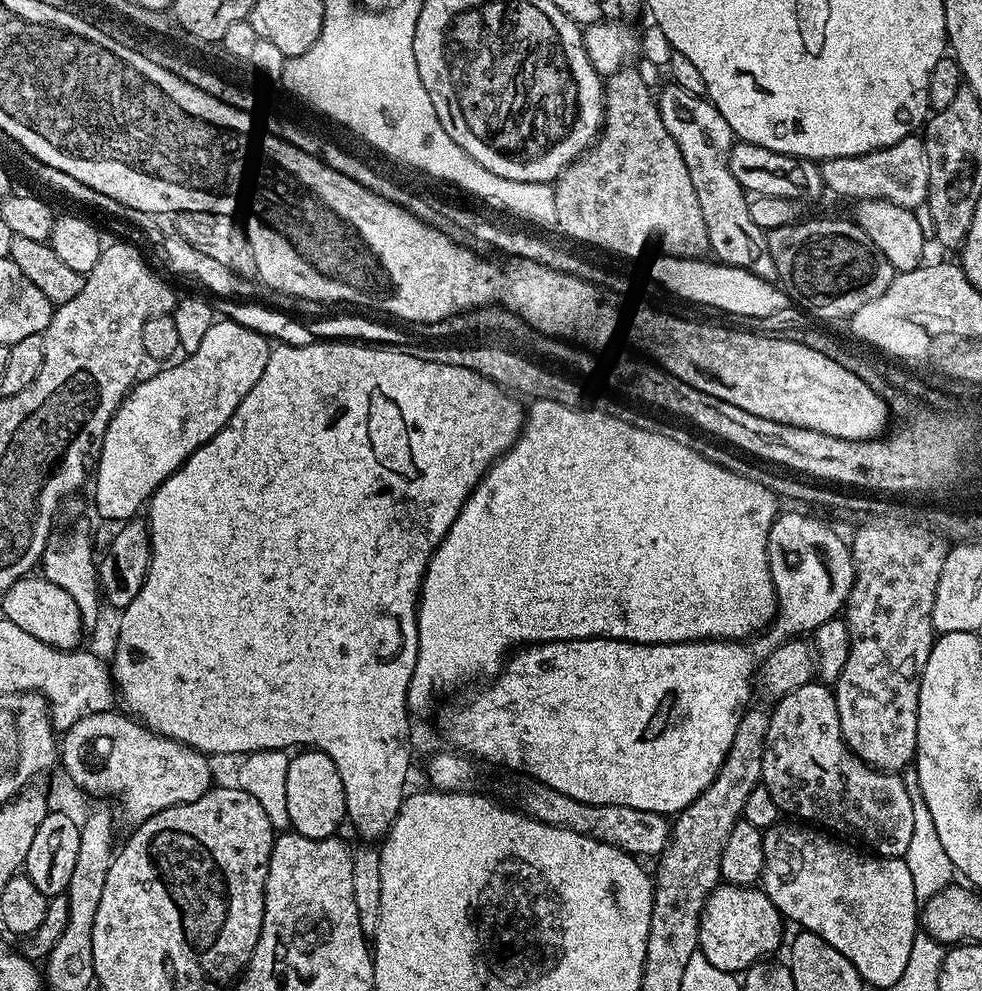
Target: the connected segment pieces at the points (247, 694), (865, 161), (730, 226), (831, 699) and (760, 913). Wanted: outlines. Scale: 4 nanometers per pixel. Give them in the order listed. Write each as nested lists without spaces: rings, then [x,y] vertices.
[[[277,343],[268,353],[262,378],[242,398],[230,422],[152,495],[146,505],[148,537],[152,540],[150,566],[142,590],[121,611],[121,630],[110,671],[119,703],[125,704],[128,716],[159,736],[188,744],[209,757],[240,758],[258,750],[296,750],[301,746],[324,752],[342,778],[347,823],[352,823],[353,830],[364,839],[361,841],[376,842],[387,836],[406,802],[404,787],[412,764],[408,687],[418,658],[416,606],[428,563],[477,482],[524,431],[526,408],[515,395],[472,369],[424,361],[392,346],[351,343]]]
[[[909,134],[894,146],[879,148],[866,154],[830,158],[820,164],[825,189],[844,200],[885,200],[903,208],[917,209],[927,201],[930,162],[926,162],[926,146],[919,135]]]
[[[668,84],[658,92],[658,103],[662,122],[666,122],[670,138],[678,142],[686,170],[690,170],[694,194],[698,194],[698,206],[702,206],[702,214],[706,218],[711,255],[719,263],[740,267],[763,279],[775,281],[776,267],[774,254],[770,254],[768,233],[758,226],[758,222],[754,222],[749,197],[730,170],[734,143],[730,126],[711,100],[700,96],[695,96],[690,89],[683,88],[680,84]]]
[[[813,682],[779,697],[775,704],[776,709],[773,707],[770,712],[770,730],[766,730],[762,787],[770,790],[781,813],[788,815],[789,812],[792,815],[789,817],[797,821],[811,822],[833,833],[849,832],[865,840],[877,856],[903,858],[906,846],[910,846],[910,833],[914,831],[914,806],[910,806],[909,785],[903,784],[899,775],[872,768],[849,750],[842,738],[833,689],[823,682]]]
[[[717,884],[710,893],[700,915],[700,946],[711,965],[733,974],[740,974],[780,948],[785,921],[759,887],[743,888],[737,884]]]

